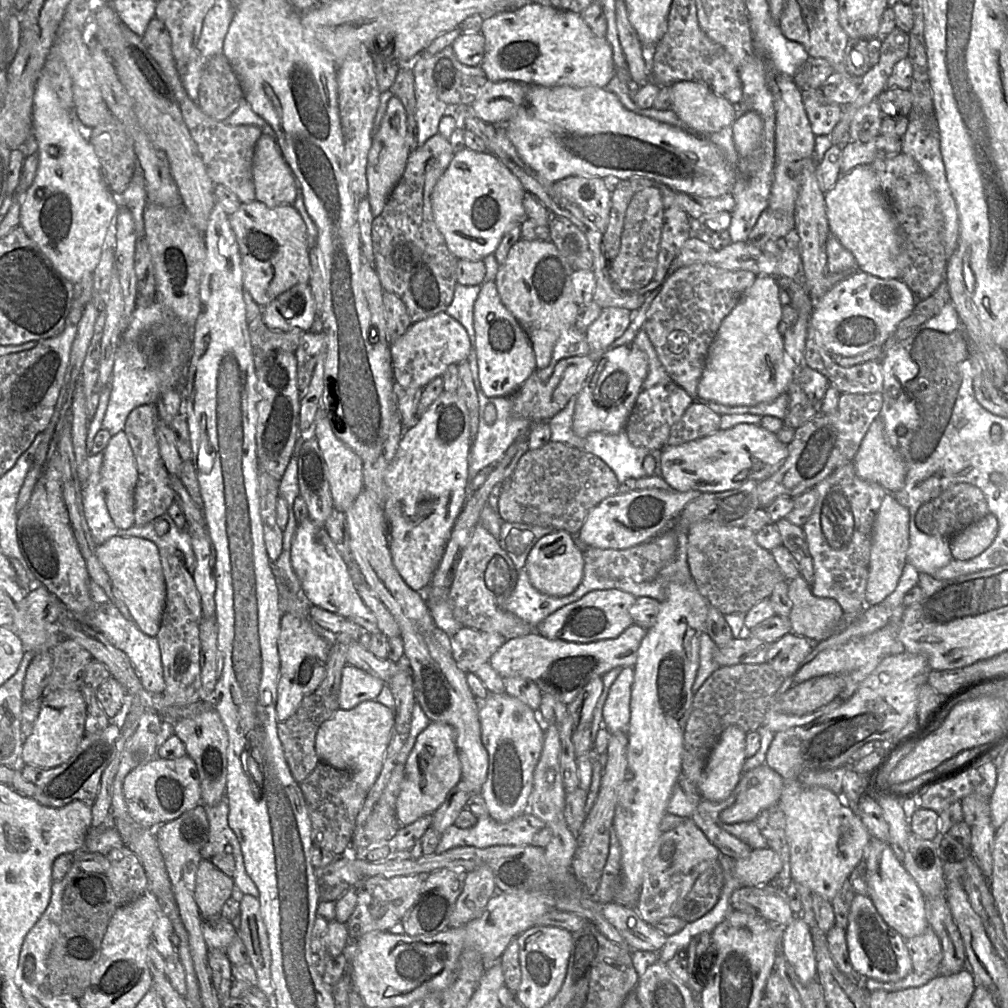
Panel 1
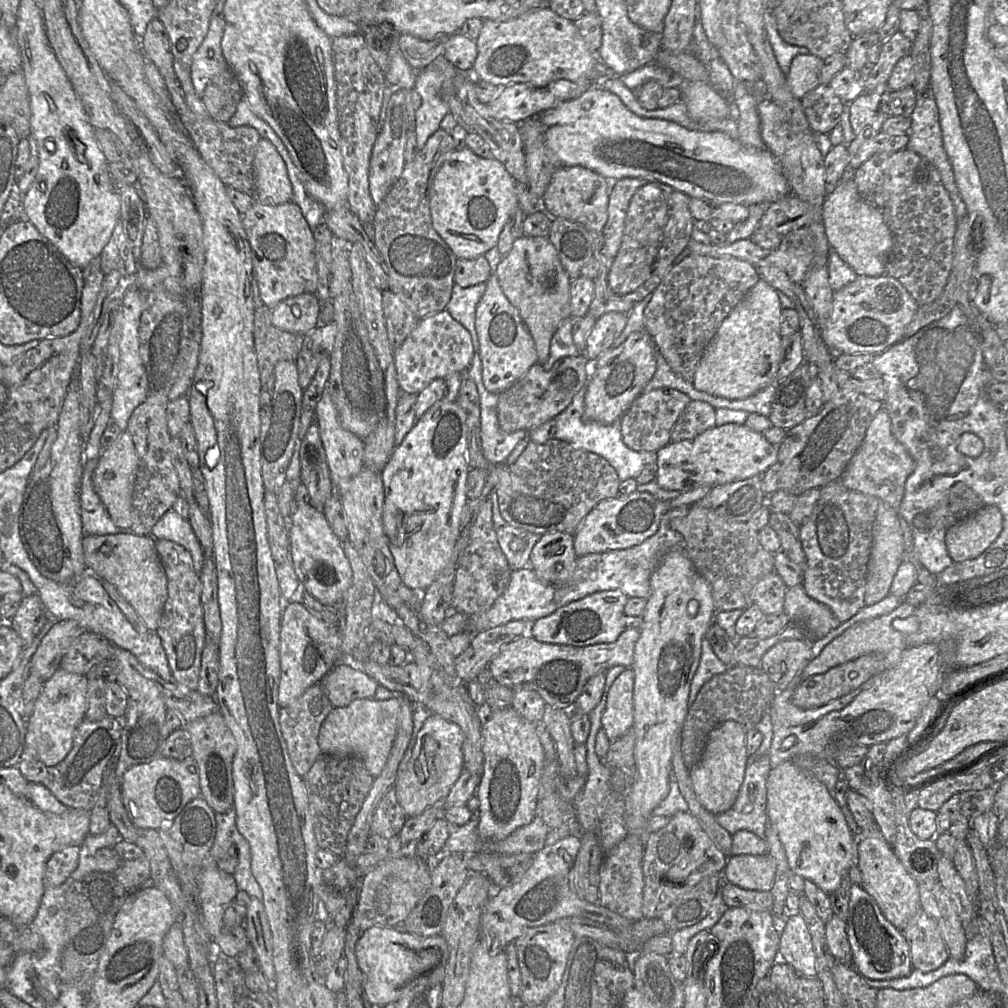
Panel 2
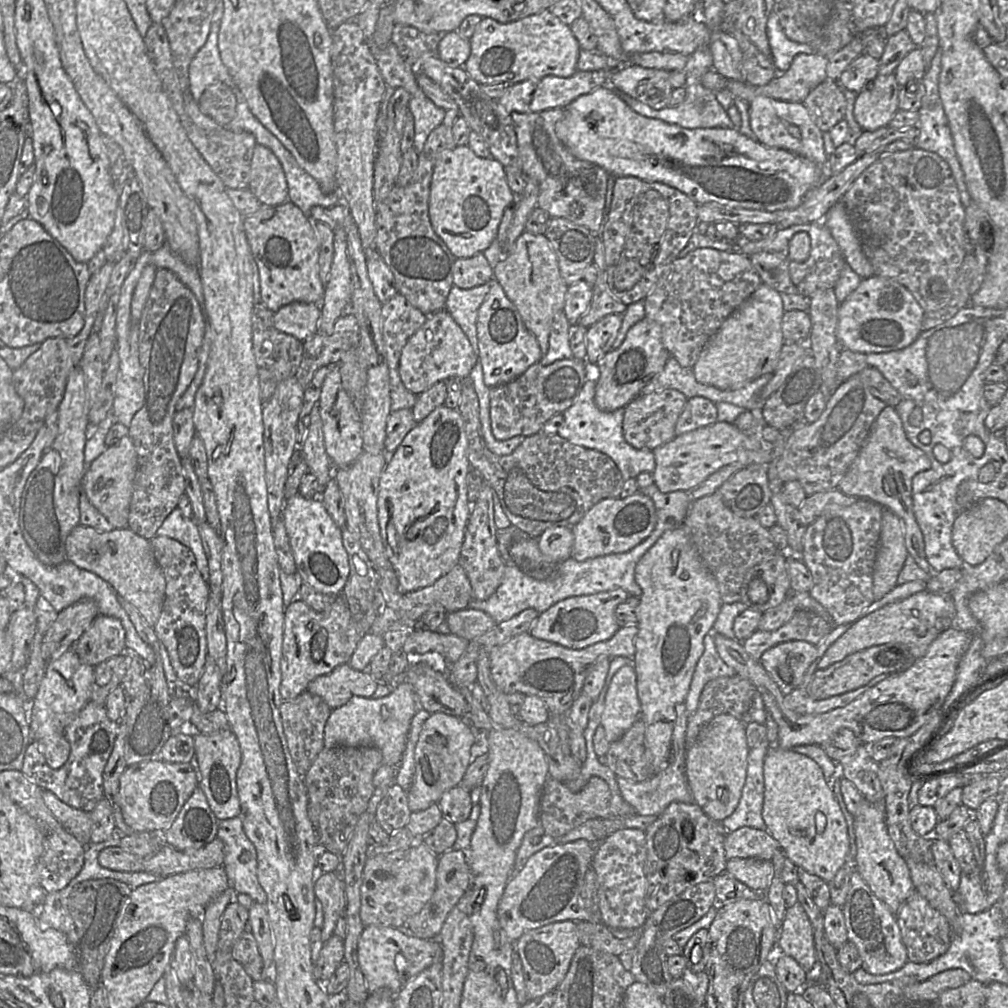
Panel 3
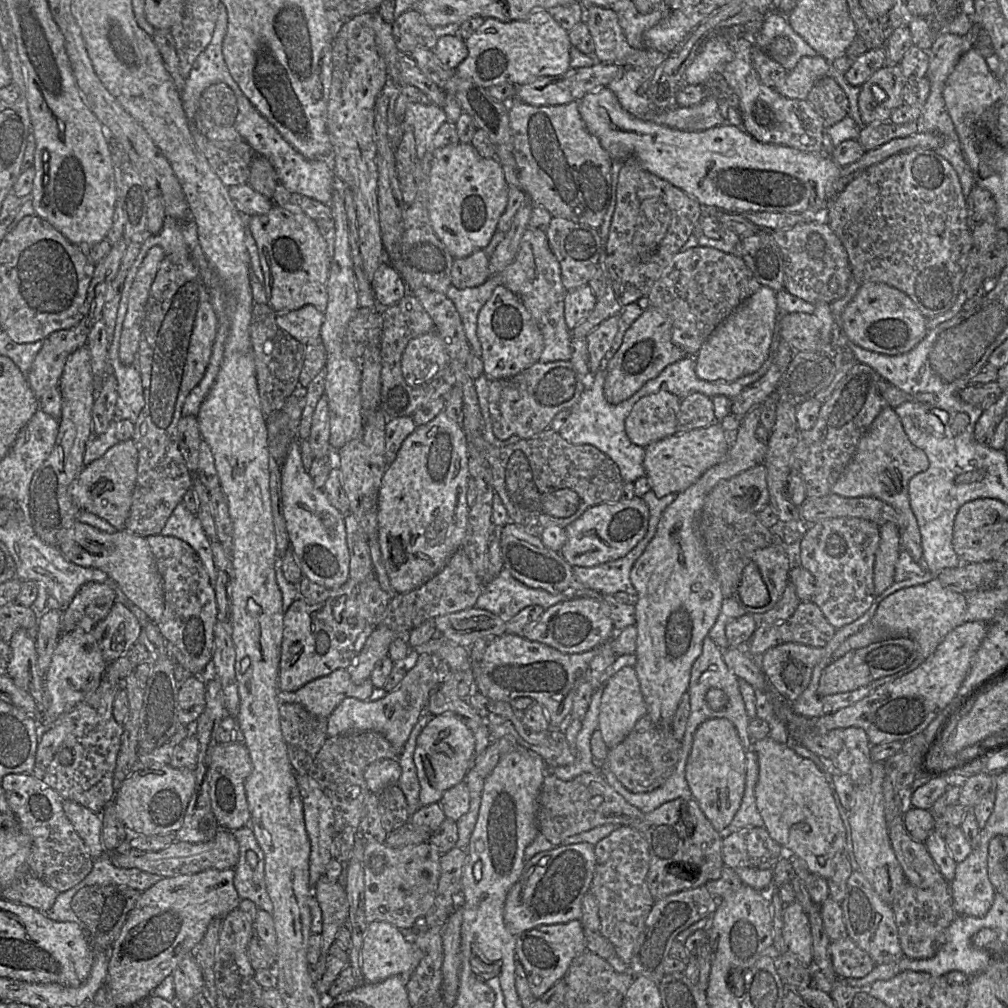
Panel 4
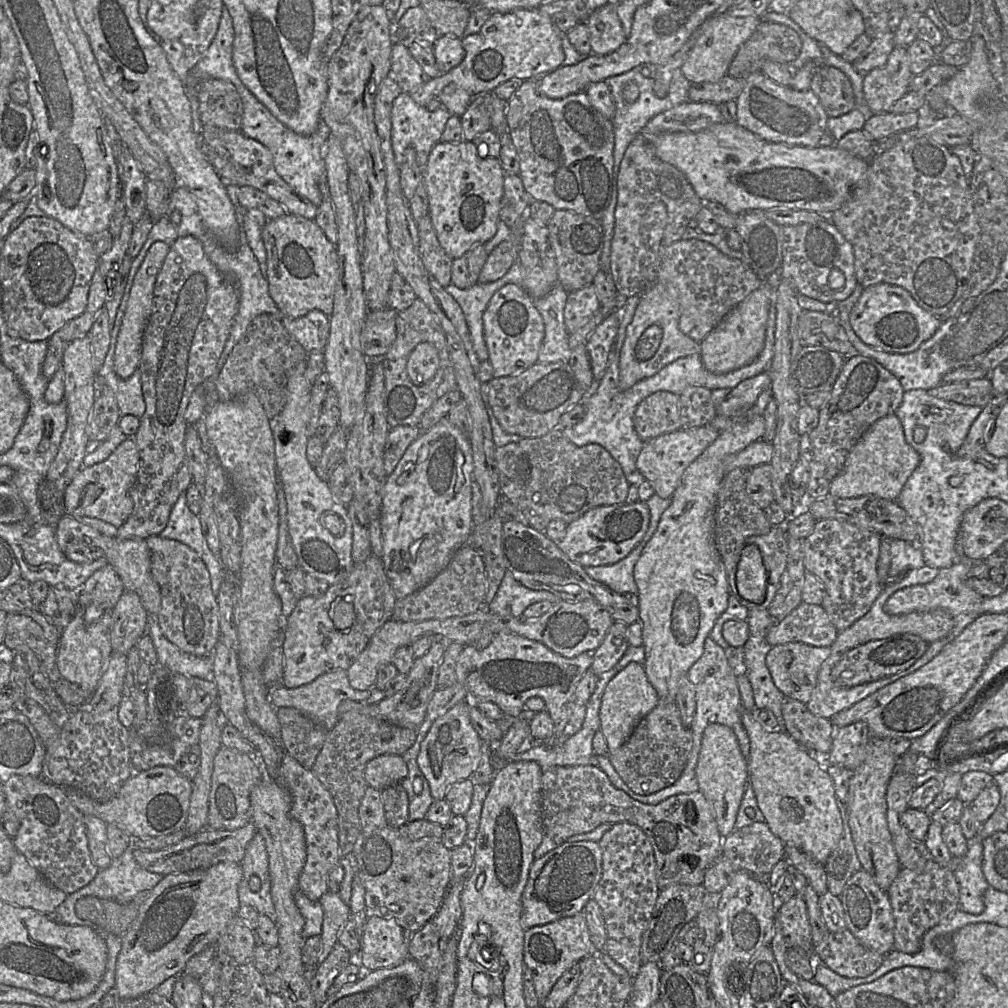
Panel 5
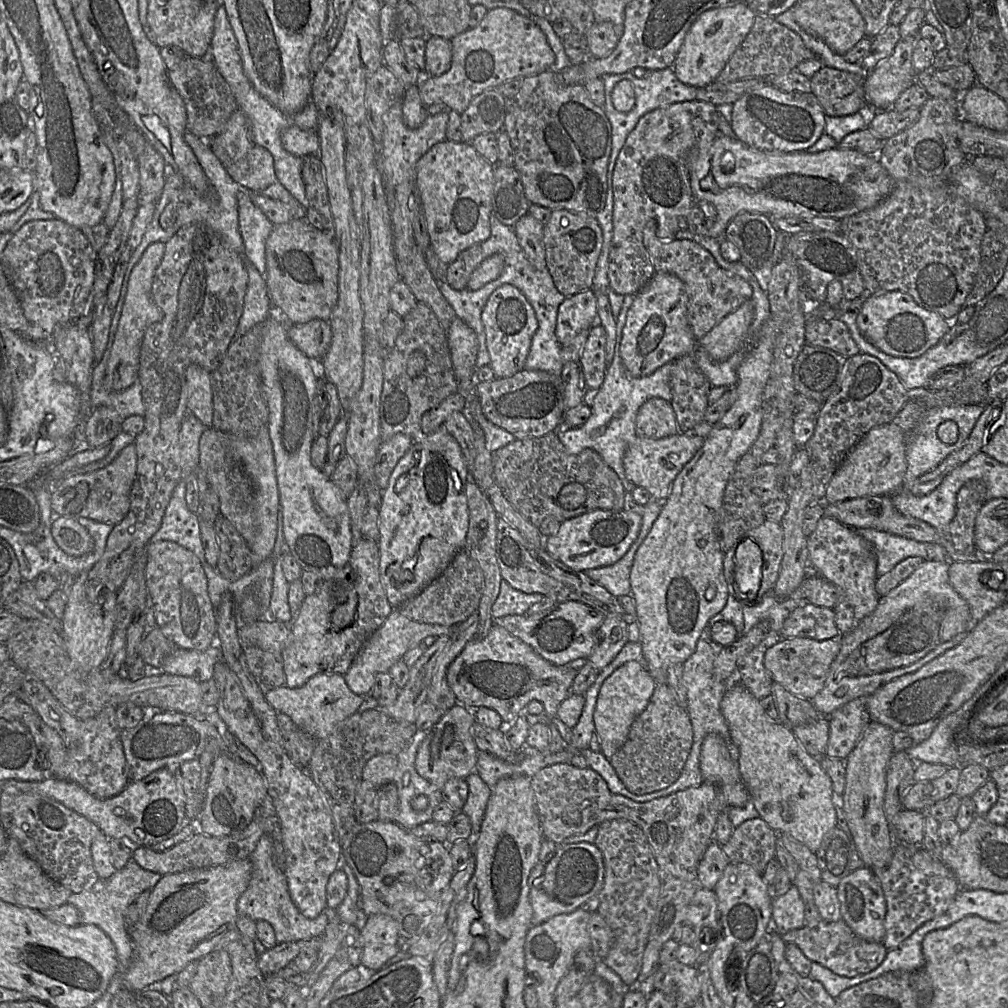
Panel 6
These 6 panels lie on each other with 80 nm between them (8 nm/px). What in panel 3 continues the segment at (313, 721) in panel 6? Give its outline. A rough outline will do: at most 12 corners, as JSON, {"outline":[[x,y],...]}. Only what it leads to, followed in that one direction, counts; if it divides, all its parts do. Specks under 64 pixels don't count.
{"outline":[[349,662],[312,680],[307,691],[333,710],[371,698],[378,682]]}

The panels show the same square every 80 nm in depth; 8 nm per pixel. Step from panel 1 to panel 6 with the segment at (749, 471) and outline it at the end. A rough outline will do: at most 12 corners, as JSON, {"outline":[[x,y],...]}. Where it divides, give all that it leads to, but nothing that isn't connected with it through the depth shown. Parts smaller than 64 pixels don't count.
{"outline":[[678,432],[637,436],[625,476],[665,500],[704,437]]}

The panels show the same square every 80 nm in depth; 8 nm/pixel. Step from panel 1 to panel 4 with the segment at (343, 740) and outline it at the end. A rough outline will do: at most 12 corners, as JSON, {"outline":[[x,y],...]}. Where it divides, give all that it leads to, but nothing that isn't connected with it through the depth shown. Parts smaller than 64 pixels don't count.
{"outline":[[437,656],[381,699],[343,699],[327,737],[377,731],[399,754],[437,684]]}

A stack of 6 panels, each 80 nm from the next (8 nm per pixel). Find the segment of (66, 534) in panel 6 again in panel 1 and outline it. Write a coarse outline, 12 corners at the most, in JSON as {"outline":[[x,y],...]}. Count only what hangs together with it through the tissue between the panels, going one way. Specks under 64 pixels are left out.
{"outline":[[114,536],[96,555],[134,623],[156,636],[166,601],[157,545]]}

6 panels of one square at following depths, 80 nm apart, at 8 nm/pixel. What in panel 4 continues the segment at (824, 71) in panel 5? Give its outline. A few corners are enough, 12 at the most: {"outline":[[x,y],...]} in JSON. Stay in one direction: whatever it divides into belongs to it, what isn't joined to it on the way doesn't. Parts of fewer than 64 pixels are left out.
{"outline":[[821,77],[806,100],[825,129],[848,115],[848,98],[835,79]]}

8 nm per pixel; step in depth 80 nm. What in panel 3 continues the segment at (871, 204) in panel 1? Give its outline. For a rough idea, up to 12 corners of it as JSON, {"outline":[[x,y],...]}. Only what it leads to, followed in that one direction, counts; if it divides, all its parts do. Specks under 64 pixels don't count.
{"outline":[[844,203],[825,224],[846,263],[862,279],[874,275]]}

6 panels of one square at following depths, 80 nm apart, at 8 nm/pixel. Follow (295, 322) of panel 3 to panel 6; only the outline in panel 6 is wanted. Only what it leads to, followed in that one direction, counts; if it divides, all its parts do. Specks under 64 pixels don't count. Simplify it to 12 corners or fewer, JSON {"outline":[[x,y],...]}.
{"outline":[[329,321],[288,325],[296,347],[323,359],[332,340]]}

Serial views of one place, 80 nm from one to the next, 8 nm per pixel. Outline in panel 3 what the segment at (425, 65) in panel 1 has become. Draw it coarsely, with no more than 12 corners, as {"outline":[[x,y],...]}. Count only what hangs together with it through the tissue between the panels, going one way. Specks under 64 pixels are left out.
{"outline":[[420,89],[408,110],[414,117],[414,149],[420,153],[429,134],[445,117]]}

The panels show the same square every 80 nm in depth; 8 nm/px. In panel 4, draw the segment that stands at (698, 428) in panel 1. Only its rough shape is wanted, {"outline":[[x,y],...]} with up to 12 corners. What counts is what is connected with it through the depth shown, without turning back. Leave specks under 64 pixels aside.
{"outline":[[712,398],[681,399],[677,432],[715,421]]}

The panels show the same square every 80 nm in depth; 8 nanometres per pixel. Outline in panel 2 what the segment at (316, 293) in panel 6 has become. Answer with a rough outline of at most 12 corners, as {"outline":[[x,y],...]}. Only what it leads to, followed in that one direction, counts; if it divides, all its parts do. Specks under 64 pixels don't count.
{"outline":[[293,202],[242,215],[264,306],[318,284],[314,233]]}

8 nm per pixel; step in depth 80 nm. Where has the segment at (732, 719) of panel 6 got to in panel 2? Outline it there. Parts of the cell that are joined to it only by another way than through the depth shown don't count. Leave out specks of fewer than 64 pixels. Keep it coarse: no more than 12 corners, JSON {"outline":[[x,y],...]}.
{"outline":[[792,760],[766,813],[790,870],[825,893],[857,864],[835,798]]}

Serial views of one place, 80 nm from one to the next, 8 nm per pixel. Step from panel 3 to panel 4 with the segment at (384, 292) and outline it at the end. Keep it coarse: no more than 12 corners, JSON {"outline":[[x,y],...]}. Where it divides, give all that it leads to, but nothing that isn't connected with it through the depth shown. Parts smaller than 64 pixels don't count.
{"outline":[[389,262],[379,265],[371,286],[380,308],[409,292]]}

